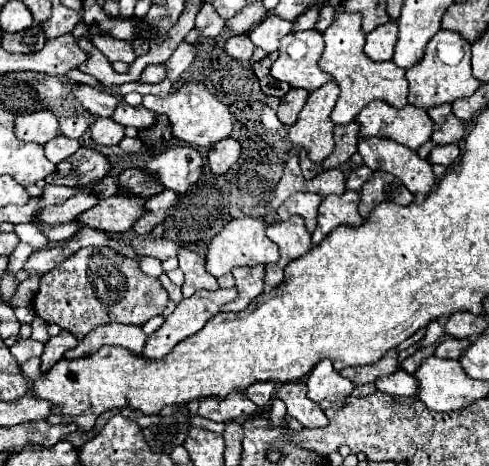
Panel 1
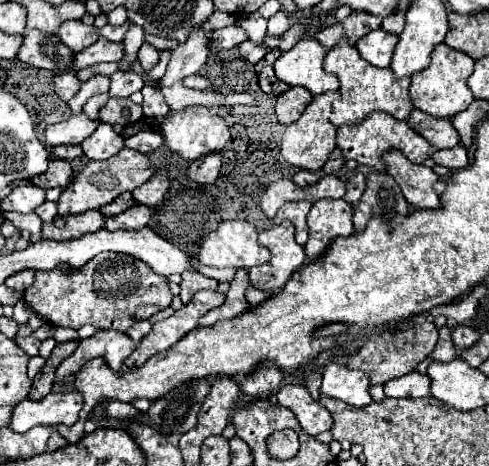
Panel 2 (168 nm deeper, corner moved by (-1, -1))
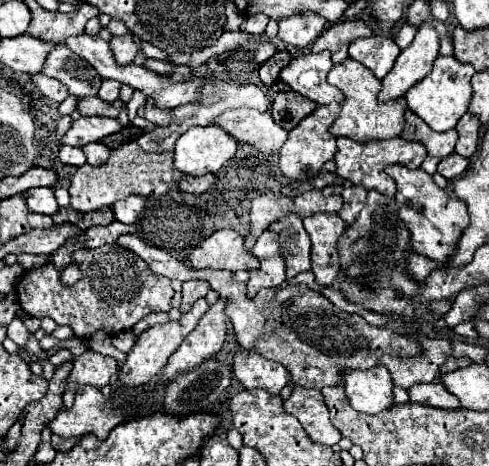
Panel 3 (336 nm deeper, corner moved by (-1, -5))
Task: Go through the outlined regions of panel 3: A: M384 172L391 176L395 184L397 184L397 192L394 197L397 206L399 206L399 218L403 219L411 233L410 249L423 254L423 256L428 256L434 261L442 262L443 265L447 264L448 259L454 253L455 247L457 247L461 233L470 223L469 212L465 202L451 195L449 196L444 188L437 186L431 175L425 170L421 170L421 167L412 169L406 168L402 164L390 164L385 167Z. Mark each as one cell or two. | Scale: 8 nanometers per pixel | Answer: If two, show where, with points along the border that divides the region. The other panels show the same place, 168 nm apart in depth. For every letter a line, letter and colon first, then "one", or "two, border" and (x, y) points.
A: one

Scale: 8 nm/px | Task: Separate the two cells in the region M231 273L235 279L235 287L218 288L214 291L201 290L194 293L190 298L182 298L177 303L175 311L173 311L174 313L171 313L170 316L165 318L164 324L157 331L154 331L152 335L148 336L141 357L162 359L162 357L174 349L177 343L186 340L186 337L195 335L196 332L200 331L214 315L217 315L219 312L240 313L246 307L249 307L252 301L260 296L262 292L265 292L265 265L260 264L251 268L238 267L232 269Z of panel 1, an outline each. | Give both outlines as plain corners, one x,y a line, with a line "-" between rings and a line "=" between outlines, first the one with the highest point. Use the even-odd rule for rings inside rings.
265,265
255,267
238,267
232,269
235,279
235,288
238,290
238,297
235,301
226,303
221,307
221,312
240,313
252,304
262,292
265,292
=
235,287
231,288
218,288
212,290
201,290
190,298
182,298
177,303
174,313
165,318
164,324
157,331
154,331
152,335
148,336
146,341
145,349
141,353
141,357
147,359
162,359
165,355
170,353
177,343
182,340
186,340
186,337
195,335
196,332
200,331
209,319
212,319
214,315
221,312
221,307
235,301
238,297
238,290

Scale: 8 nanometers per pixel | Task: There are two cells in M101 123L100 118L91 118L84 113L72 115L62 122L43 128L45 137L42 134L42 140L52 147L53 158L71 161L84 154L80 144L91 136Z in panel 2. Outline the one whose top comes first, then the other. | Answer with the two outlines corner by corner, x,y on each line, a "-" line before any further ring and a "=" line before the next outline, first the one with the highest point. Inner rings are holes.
84,113
72,115
62,122
43,128
45,137
42,134
42,140
50,147
80,145
101,123
100,118
91,118
=
59,145
52,147
51,156
60,160
71,161
84,154
80,145

